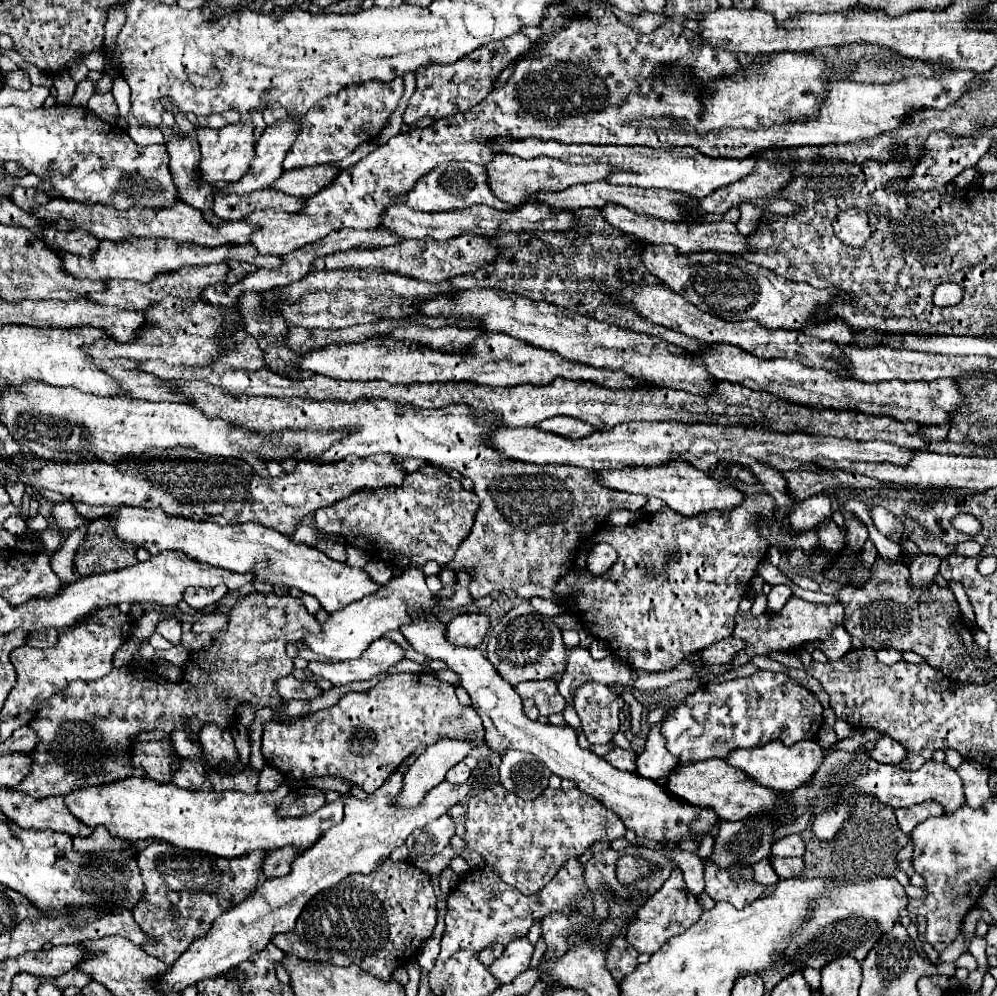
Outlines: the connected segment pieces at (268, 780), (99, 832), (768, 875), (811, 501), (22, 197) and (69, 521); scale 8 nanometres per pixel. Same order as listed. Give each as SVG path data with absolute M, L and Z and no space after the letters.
M265 765L265 769L259 773L259 791L273 791L283 785L283 781L283 773L277 773L277 769L273 769L271 765Z
M97 827L89 837L73 837L73 849L79 853L95 853L95 851L109 851L109 849L123 849L127 843L111 837L105 827Z
M763 859L763 861L755 863L753 871L755 871L755 879L753 881L759 881L761 885L773 885L773 883L779 881L777 873L773 873L773 867L769 865L769 859Z
M819 493L797 503L789 513L789 521L793 521L793 529L813 529L825 519L831 519L831 513L829 497Z
M15 187L13 193L11 193L11 199L13 199L13 203L15 203L17 207L21 207L21 209L25 209L25 211L29 211L29 209L33 209L33 207L37 207L37 205L47 203L45 191L35 189L35 187L31 187L31 189Z
M61 501L61 503L53 503L51 507L51 521L63 531L69 533L81 525L89 525L91 519L83 517L77 513L77 509L73 507L73 503L69 501Z

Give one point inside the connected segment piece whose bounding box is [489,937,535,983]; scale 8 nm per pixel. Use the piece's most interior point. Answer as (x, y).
(515, 959)

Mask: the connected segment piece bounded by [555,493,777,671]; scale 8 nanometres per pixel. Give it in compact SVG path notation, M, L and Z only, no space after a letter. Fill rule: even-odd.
M753 493L745 497L745 505L737 505L737 509L727 509L725 513L713 509L713 513L701 513L701 517L681 517L681 513L663 507L631 525L599 531L593 541L607 541L613 545L619 553L619 561L605 575L569 571L559 581L555 593L583 613L581 621L587 631L605 639L617 659L645 671L673 669L693 651L701 651L733 635L739 603L749 589L749 581L757 573L757 565L765 559L769 549L765 539L753 529L753 517L757 517L757 513L769 513L769 509L775 507L773 497L767 493Z

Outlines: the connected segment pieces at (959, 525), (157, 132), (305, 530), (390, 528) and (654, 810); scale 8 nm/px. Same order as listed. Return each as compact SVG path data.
M959 513L953 517L953 527L965 535L977 535L981 533L981 523L977 521L977 517L969 515L969 513Z
M133 125L127 129L129 137L139 143L139 145L151 145L151 143L165 143L165 137L161 129L157 127L143 127L143 125Z
M299 527L299 529L295 531L295 535L293 535L293 541L313 545L313 543L315 543L315 539L319 538L319 535L320 531L318 531L317 528Z
M431 463L405 475L405 485L393 489L377 489L377 493L353 493L337 505L319 509L315 523L325 533L335 533L347 545L367 551L373 559L381 559L395 569L409 565L423 567L427 561L445 565L453 559L461 541L469 535L479 497L463 489L445 469Z
M413 611L411 625L403 625L401 633L405 639L413 645L415 651L423 653L427 659L441 659L451 667L459 677L461 685L471 695L471 705L477 709L477 713L483 719L485 727L485 739L491 751L507 751L507 749L519 749L533 753L537 759L541 759L557 777L571 779L577 783L577 787L595 799L603 801L605 807L613 809L625 823L627 829L635 831L637 837L651 839L657 843L679 843L681 839L697 839L711 833L711 829L717 825L719 817L711 809L701 809L699 805L689 805L687 801L681 801L673 795L669 795L663 787L653 785L653 781L645 777L637 777L637 773L619 771L613 765L609 765L603 757L591 753L589 749L581 749L577 743L577 735L571 727L555 727L555 725L543 725L539 721L531 721L523 713L521 697L515 693L513 685L509 685L505 679L499 677L499 673L493 669L493 665L487 661L487 657L481 655L479 649L469 647L453 647L445 639L445 625L437 619L417 619Z

